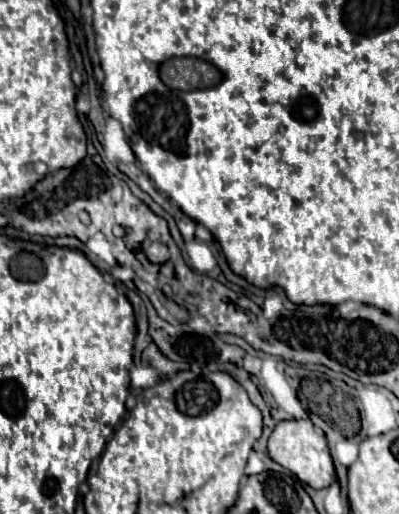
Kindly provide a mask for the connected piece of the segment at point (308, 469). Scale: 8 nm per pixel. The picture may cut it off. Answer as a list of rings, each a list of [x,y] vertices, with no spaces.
[[[279,421],[269,437],[269,457],[295,473],[303,483],[311,485],[313,489],[329,487],[335,479],[335,467],[333,459],[329,455],[329,447],[325,441],[325,435],[315,431],[315,425],[311,421]]]

